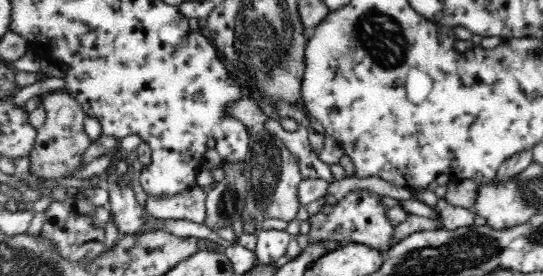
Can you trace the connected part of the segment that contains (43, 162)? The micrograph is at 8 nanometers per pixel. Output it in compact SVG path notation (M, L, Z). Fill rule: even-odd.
M48 92L40 97L40 101L46 113L46 120L38 128L33 149L29 152L32 171L26 176L32 175L41 180L71 177L69 174L82 169L82 155L93 142L84 131L84 118L87 114L70 93Z

